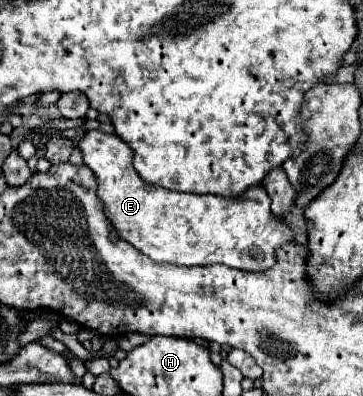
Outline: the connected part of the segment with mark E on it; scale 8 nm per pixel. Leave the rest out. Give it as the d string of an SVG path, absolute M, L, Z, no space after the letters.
M90 130L78 142L78 148L84 156L84 164L94 172L98 184L98 198L104 204L104 214L112 226L116 226L116 234L138 248L154 262L172 262L180 266L208 266L208 264L226 264L230 268L260 272L268 270L276 262L276 250L286 242L294 240L294 232L286 222L278 222L270 212L270 198L262 186L250 188L246 194L238 198L222 198L212 194L182 194L164 190L152 184L144 184L144 180L136 174L132 166L132 150L128 144L120 142L116 134L104 134L100 130Z

